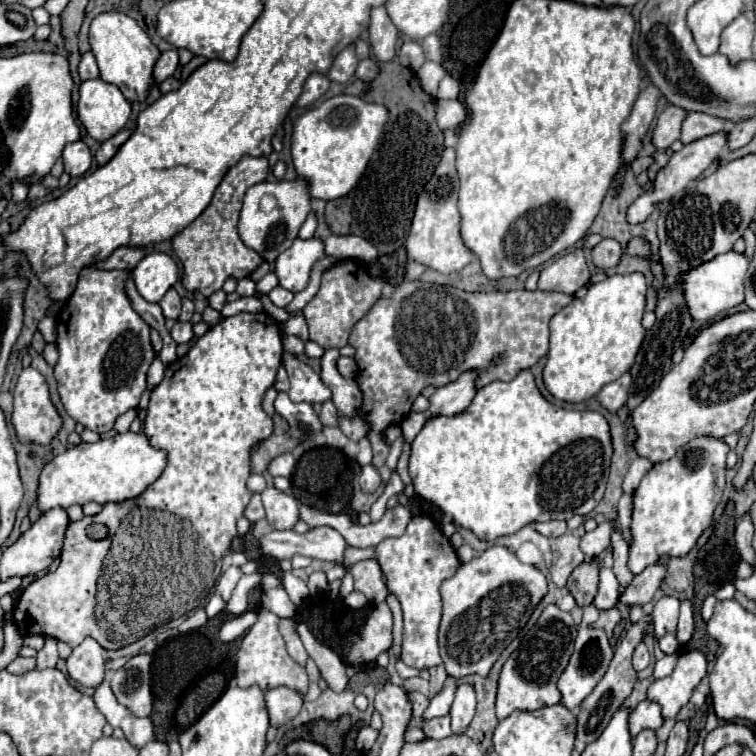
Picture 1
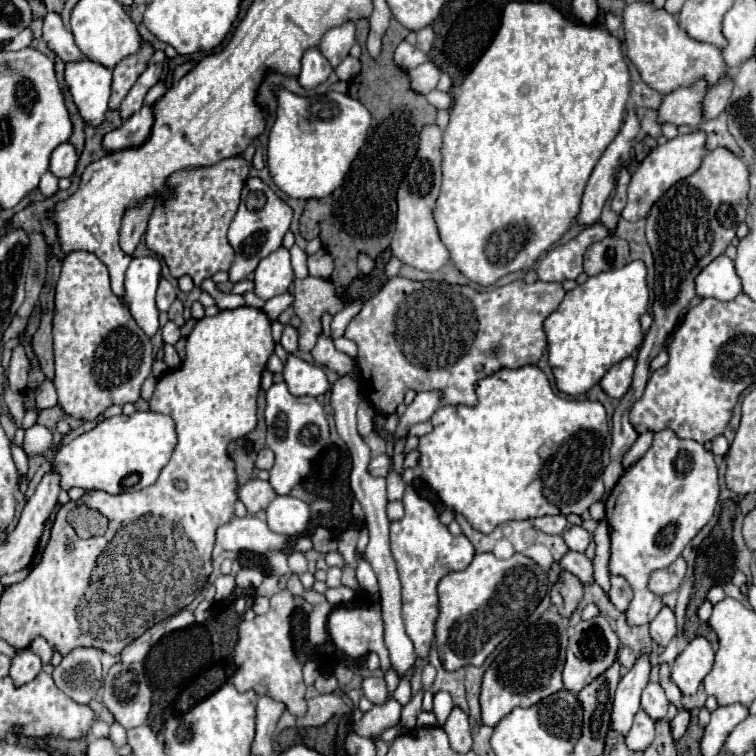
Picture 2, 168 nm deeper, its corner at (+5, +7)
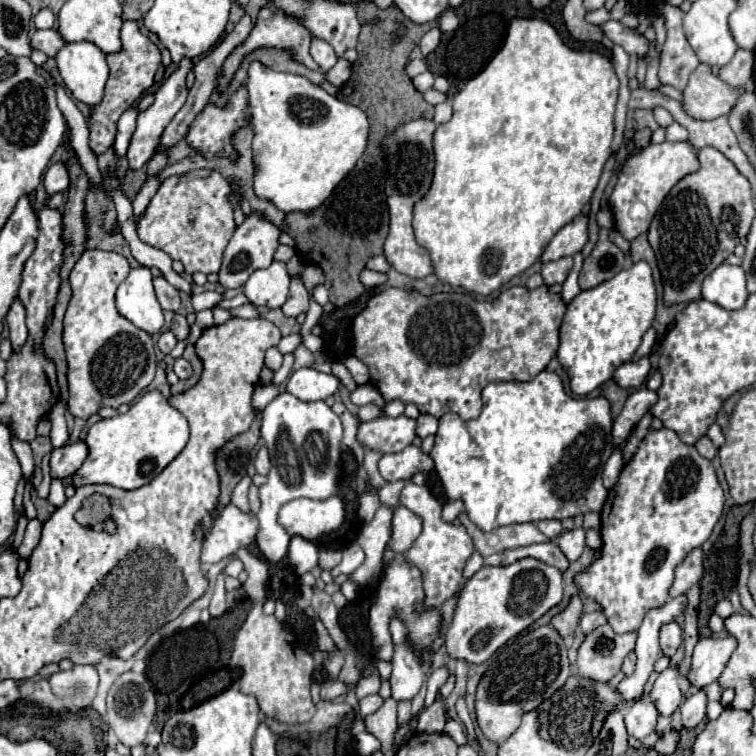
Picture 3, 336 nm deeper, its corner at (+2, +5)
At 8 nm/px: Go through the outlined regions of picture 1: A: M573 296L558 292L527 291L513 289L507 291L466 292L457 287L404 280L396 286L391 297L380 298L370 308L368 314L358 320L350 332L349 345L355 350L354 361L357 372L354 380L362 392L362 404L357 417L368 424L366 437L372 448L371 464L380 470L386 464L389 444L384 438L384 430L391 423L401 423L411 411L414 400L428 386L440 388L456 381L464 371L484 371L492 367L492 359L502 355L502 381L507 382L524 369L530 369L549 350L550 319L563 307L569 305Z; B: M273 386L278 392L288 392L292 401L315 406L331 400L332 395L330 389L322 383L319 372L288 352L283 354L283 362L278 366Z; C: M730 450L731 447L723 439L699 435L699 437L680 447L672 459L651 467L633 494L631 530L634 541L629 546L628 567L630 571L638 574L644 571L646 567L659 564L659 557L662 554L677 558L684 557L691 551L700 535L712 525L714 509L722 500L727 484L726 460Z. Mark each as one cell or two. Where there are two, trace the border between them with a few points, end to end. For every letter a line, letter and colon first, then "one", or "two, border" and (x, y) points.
A: one
B: two, border (282, 362), (288, 376), (288, 391)
C: one

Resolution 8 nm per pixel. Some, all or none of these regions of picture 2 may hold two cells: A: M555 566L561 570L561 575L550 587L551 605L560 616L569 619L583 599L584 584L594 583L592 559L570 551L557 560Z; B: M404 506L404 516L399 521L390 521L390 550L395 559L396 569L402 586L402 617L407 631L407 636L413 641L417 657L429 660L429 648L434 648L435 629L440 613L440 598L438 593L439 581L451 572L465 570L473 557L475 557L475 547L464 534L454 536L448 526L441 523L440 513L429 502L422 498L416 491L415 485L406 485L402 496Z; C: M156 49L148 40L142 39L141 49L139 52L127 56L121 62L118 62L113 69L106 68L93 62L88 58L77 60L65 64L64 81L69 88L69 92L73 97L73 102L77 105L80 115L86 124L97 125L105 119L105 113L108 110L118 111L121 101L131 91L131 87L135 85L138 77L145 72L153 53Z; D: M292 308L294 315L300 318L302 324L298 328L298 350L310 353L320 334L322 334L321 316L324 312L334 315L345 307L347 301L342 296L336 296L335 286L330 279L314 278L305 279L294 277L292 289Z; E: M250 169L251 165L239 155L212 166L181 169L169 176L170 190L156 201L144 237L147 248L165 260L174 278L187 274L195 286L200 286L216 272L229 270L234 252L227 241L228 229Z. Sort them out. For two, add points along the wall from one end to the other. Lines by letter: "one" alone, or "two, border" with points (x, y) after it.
A: two, border (561, 571), (570, 571), (583, 584)
B: one
C: two, border (112, 69), (110, 94), (107, 102), (108, 109)
D: one
E: one

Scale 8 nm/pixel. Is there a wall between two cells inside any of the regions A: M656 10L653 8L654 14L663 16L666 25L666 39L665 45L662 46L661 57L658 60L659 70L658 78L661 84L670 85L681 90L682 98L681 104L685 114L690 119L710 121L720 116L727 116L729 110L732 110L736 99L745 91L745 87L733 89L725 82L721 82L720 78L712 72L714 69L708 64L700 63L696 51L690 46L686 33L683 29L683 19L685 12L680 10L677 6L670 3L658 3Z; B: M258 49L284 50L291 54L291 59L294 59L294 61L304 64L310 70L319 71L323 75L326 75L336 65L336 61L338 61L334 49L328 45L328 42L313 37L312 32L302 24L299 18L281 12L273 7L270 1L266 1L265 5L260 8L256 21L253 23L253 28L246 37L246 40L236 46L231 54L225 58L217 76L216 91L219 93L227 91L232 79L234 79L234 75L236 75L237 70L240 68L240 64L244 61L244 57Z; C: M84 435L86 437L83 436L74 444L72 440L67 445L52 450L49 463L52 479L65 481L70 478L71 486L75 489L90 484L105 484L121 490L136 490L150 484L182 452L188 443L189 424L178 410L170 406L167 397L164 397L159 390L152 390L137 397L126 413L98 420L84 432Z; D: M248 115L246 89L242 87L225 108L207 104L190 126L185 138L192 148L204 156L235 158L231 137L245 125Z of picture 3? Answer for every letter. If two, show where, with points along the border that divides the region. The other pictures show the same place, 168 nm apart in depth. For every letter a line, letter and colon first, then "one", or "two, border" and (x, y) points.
A: two, border (700, 63), (689, 75), (683, 90)
B: two, border (313, 37), (308, 52), (319, 70)
C: two, border (82, 439), (87, 447), (87, 455), (70, 478)
D: one

